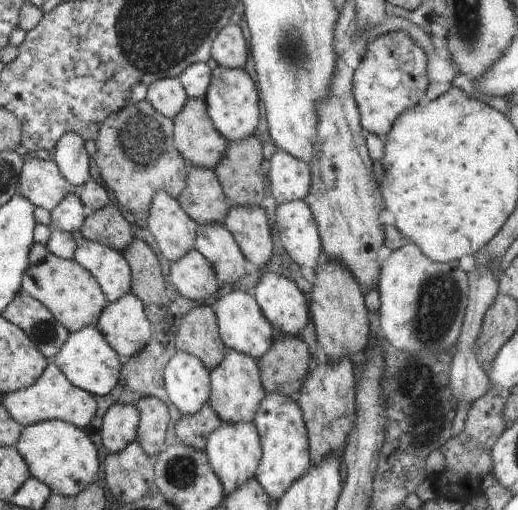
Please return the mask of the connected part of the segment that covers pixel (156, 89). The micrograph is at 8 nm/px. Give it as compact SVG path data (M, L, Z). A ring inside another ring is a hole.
M179 77L158 79L147 88L146 100L166 118L173 119L185 107L187 94Z

